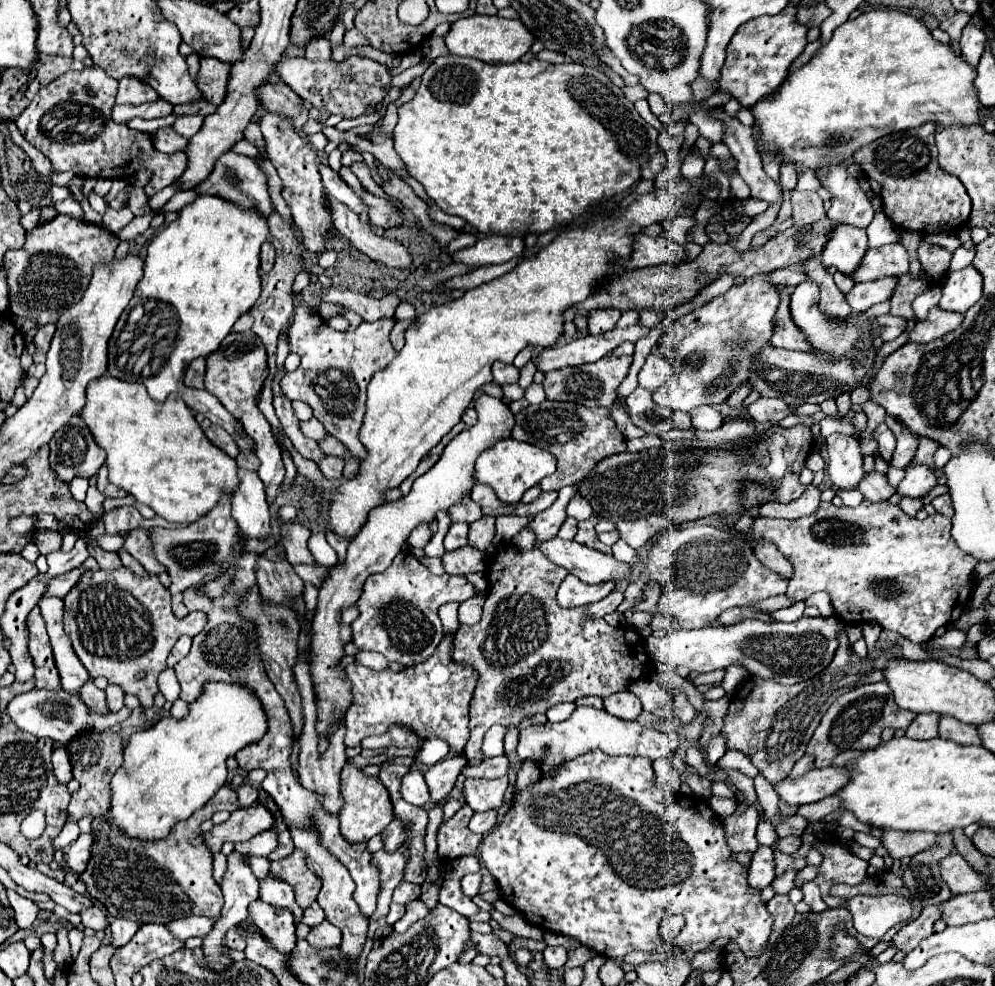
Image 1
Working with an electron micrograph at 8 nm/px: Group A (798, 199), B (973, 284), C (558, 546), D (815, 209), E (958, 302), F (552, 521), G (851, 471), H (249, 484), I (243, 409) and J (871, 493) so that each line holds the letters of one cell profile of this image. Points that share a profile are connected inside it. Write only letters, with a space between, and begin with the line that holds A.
A D
B E
C
F
G
H
I
J

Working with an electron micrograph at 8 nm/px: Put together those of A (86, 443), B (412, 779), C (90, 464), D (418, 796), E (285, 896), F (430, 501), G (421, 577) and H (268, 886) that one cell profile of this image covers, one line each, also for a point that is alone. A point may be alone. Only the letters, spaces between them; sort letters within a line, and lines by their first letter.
A C
B D
E H
F
G

